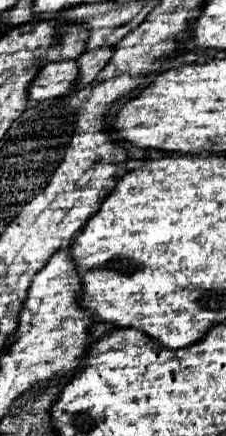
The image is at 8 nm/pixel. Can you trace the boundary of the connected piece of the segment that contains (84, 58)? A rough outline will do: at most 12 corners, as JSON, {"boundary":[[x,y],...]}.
{"boundary":[[97,47],[77,59],[77,89],[89,85],[113,57],[115,47]]}

